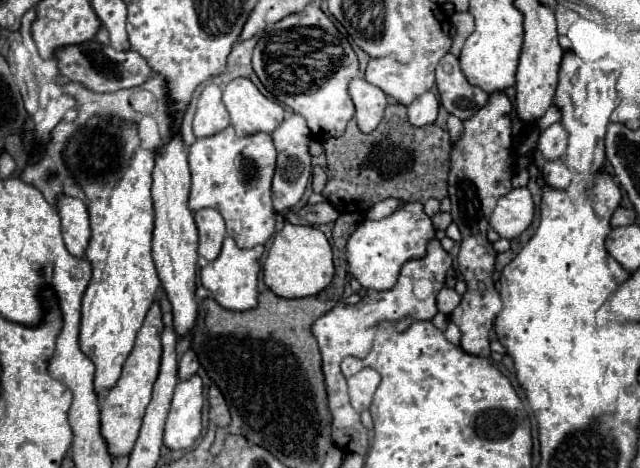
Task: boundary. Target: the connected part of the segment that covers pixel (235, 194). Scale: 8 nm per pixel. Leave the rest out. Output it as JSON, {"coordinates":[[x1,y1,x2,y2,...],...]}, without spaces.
{"coordinates":[[226,127,224,131,196,139,188,151,190,173,192,173,192,189,188,207,190,211,198,211,202,207,214,207,222,213,226,221,228,235,234,237,238,247,250,249,254,245,266,243,266,239,274,233,276,211,270,199,270,183,276,167,276,151,270,135,254,133,246,137,238,137,234,127]]}

